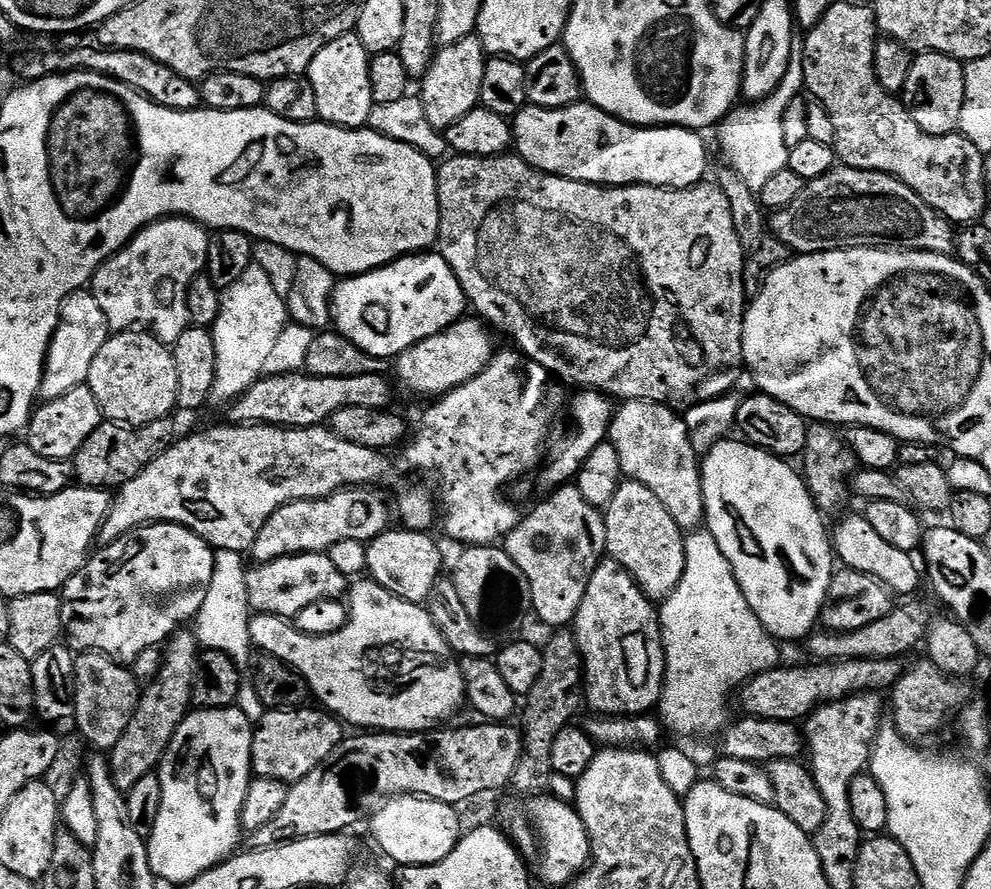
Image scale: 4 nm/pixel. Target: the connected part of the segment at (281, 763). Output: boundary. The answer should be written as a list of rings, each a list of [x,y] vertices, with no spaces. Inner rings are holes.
[[[312,706],[265,711],[262,719],[255,721],[252,733],[253,773],[291,786],[326,762],[326,758],[330,758],[333,750],[346,739],[346,728],[331,712],[319,711],[315,712]]]

